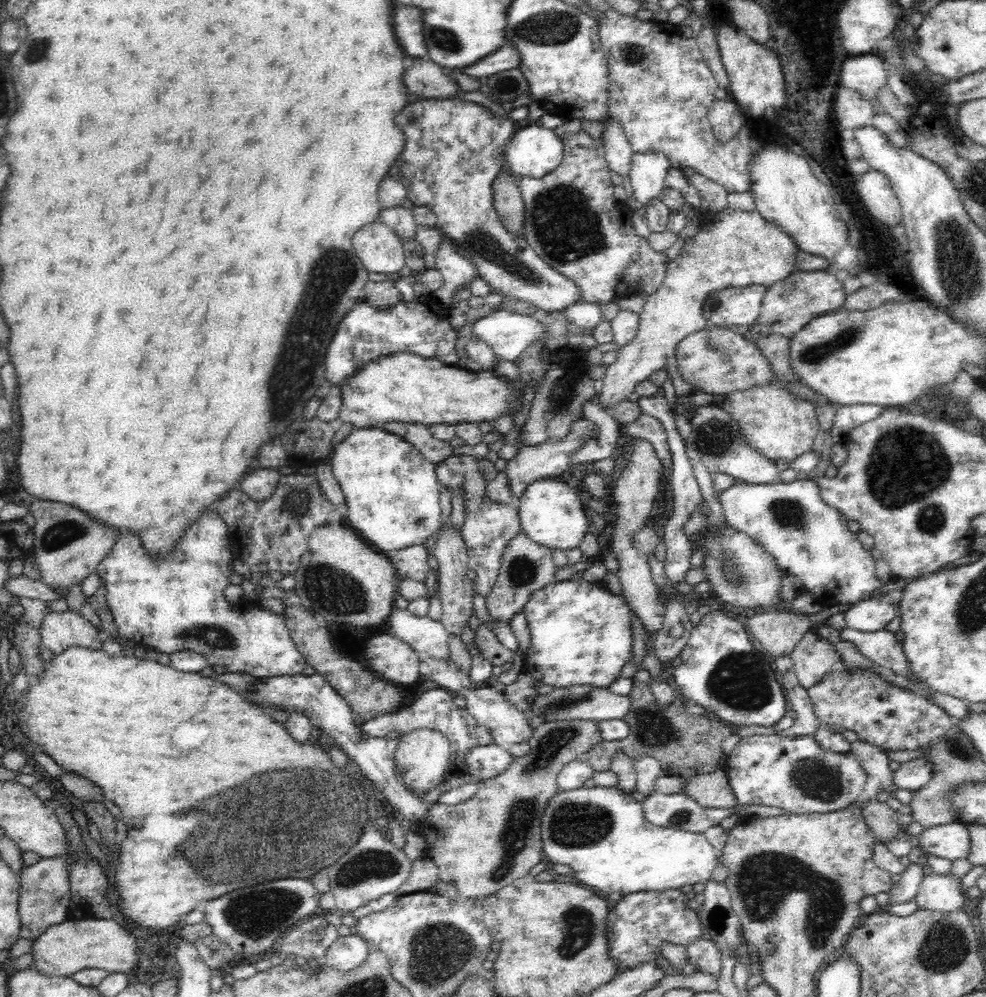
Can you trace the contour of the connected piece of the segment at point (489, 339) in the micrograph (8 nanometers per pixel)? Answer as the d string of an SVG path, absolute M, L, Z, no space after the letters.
M497 310L485 317L481 317L473 324L472 337L482 339L484 343L494 349L496 356L500 359L514 361L534 340L541 338L548 342L550 334L548 328L535 320L530 315L511 313L510 311Z

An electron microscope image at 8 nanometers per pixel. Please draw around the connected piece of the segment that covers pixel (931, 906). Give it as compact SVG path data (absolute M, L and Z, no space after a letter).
M927 871L915 897L918 909L952 912L960 911L966 896L962 890L962 878L951 875L936 875Z

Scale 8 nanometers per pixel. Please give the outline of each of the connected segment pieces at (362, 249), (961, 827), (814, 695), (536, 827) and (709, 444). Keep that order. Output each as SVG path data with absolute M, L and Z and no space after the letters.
M377 220L354 234L356 256L368 272L378 274L400 273L406 266L402 239L392 228Z
M957 820L945 825L925 828L917 839L908 837L922 852L958 860L967 858L970 852L970 837L968 826Z
M844 662L830 672L830 676L822 678L808 688L808 696L812 700L814 715L818 717L821 725L832 728L839 733L846 733L851 737L858 738L872 746L890 750L916 750L926 747L926 744L934 743L944 736L954 721L942 708L936 704L926 702L920 692L908 692L908 689L898 688L884 678L880 678L876 672L860 670L860 668L846 669Z
M558 720L558 722L542 722L536 726L536 730L533 730L532 736L527 740L530 745L530 753L521 757L514 757L510 766L494 778L488 780L482 780L478 782L478 790L476 794L466 802L461 802L457 805L449 805L437 801L429 806L428 814L416 822L416 826L412 827L411 830L416 831L416 834L424 836L426 838L426 847L422 856L426 856L434 861L434 864L438 866L439 879L444 882L454 885L458 895L470 899L484 900L494 894L497 890L512 884L517 878L522 878L528 875L530 868L536 866L538 862L544 861L544 854L542 850L541 836L540 836L540 819L542 813L547 805L547 800L550 800L552 794L556 794L559 791L557 785L557 776L560 770L562 770L565 764L568 764L571 760L578 759L583 752L588 752L595 744L602 741L603 738L600 736L599 722L595 720Z
M712 404L696 408L694 418L689 420L693 433L692 441L695 449L700 453L700 463L710 474L728 474L736 478L739 483L756 485L759 483L781 483L780 470L776 462L769 460L752 450L740 434L738 422L735 422L727 410Z

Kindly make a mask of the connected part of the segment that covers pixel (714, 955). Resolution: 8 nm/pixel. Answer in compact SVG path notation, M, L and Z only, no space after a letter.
M704 938L698 939L686 947L686 950L688 963L697 971L712 975L716 980L720 979L722 955L714 942Z

